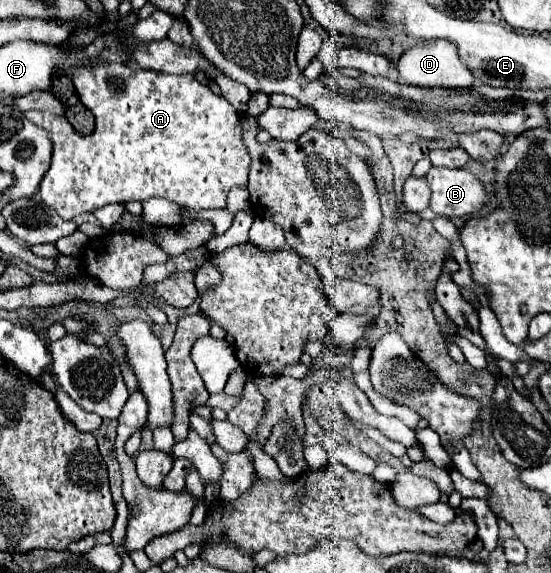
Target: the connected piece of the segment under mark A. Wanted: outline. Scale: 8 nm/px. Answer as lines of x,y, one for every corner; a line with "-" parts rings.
99,62
93,68
79,68
73,74
73,84
81,102
95,116
97,134
79,136
61,116
39,110
25,112
33,124
51,134
53,162
41,182
41,198
63,220
73,220
79,214
113,202
145,202
149,198
167,198
195,212
225,208
227,194
233,186
247,188
251,156
243,144
241,116
223,96
217,96
207,86
199,84
195,76
167,76
125,64

